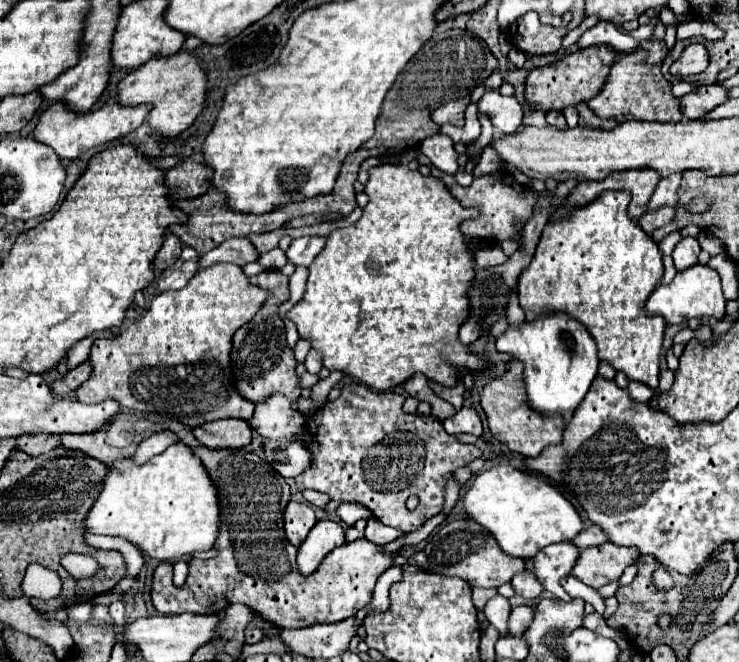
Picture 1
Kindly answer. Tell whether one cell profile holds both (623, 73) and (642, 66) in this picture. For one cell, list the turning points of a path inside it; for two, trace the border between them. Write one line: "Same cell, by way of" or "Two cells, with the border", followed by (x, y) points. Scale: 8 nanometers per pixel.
Same cell, by way of (623, 72)

